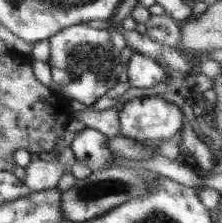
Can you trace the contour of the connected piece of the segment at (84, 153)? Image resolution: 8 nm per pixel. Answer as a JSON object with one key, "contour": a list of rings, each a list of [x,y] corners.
{"contour":[[[88,126],[78,131],[69,148],[73,150],[75,158],[84,162],[84,165],[93,172],[107,169],[113,158],[107,136]]]}

